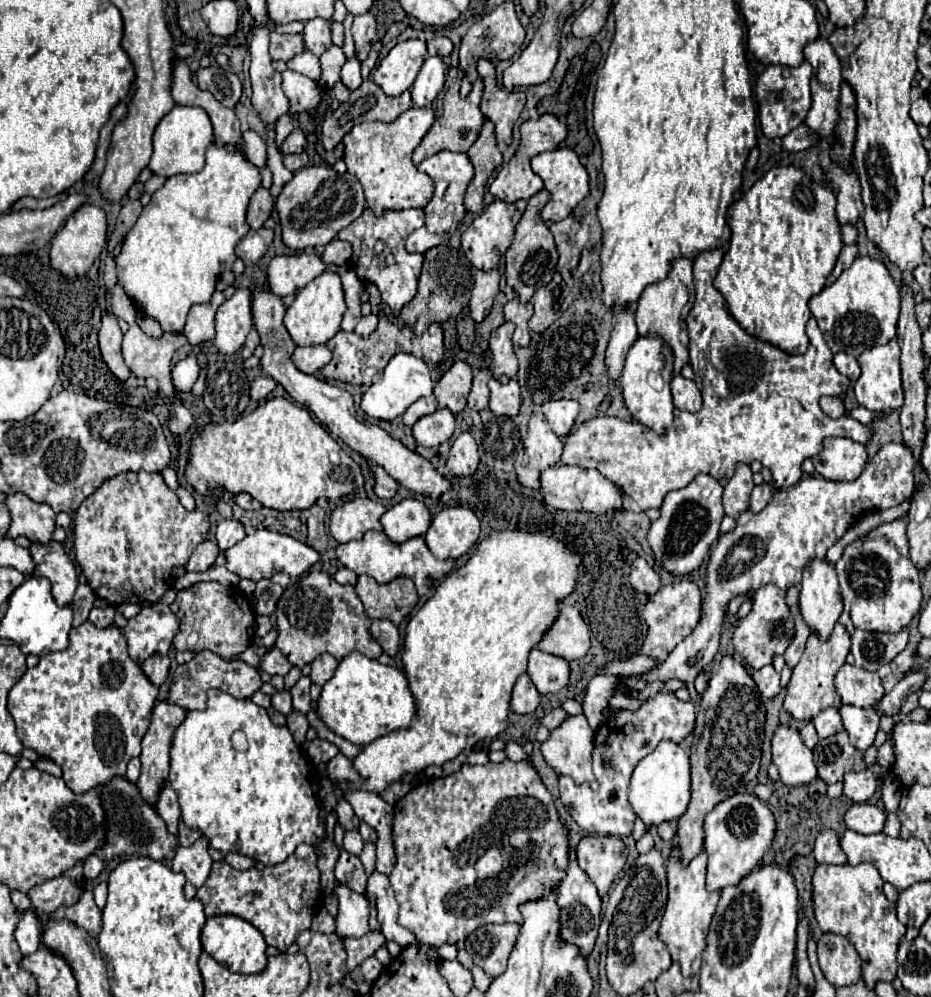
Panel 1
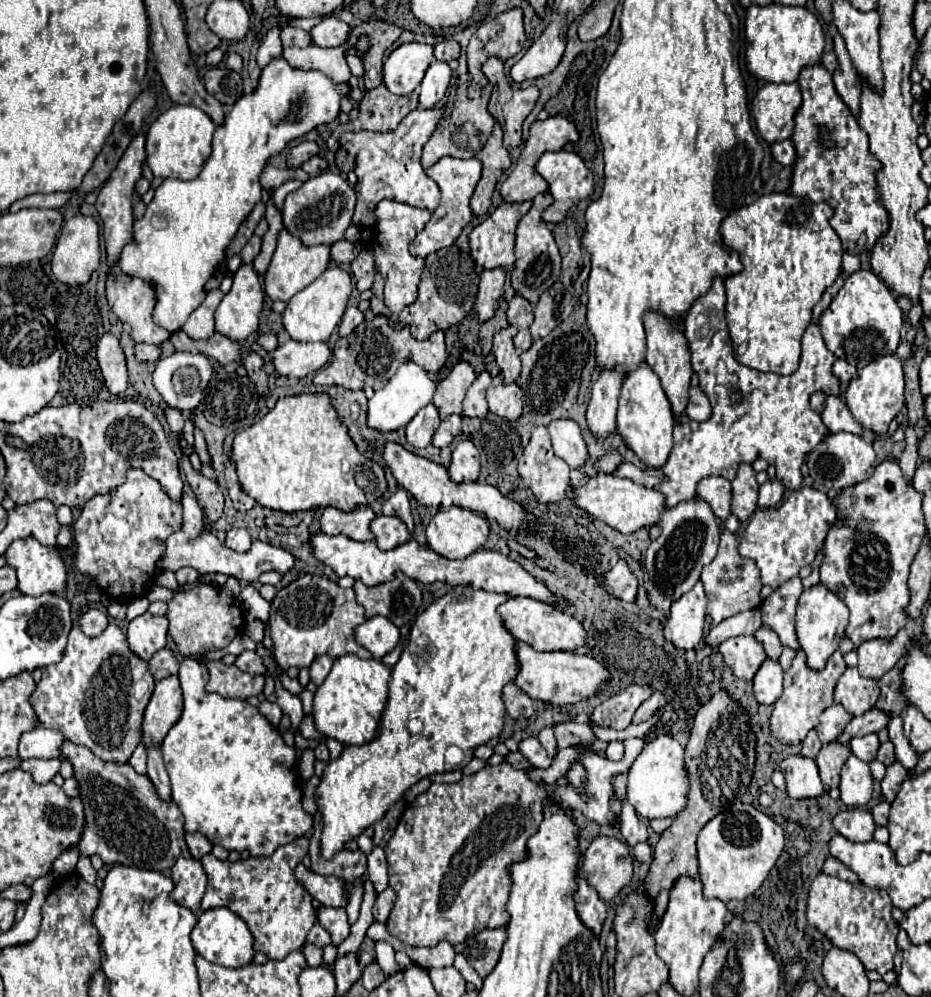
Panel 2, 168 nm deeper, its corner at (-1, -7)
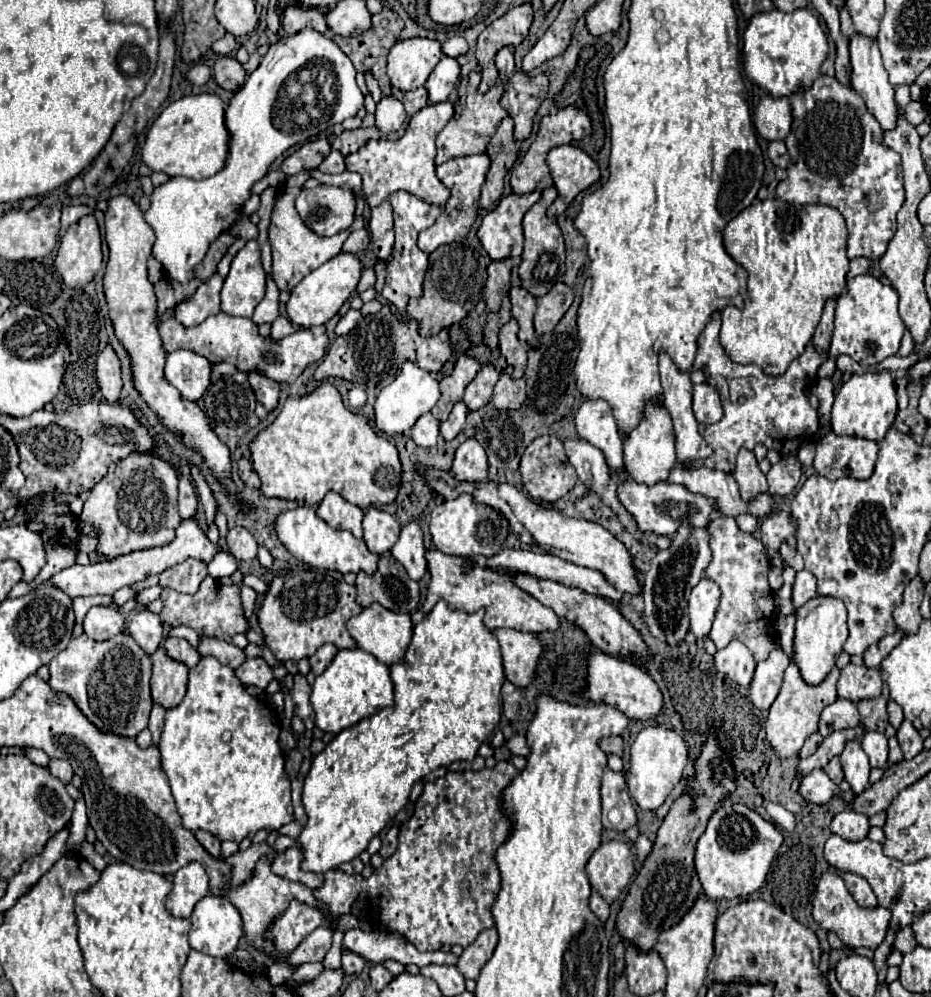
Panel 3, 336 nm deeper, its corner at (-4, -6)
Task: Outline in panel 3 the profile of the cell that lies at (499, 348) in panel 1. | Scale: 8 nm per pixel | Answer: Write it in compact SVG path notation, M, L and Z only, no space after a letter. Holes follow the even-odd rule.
M512 318L500 330L500 352L506 358L506 362L514 368L512 378L522 378L526 370L526 350L518 342L516 334L518 334L518 322Z

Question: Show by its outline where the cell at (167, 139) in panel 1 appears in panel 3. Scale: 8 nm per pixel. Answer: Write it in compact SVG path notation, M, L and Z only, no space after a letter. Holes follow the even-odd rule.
M204 92L196 96L184 96L162 110L146 136L142 160L154 172L204 180L214 176L224 166L226 152L228 132L224 126L224 104L218 96Z

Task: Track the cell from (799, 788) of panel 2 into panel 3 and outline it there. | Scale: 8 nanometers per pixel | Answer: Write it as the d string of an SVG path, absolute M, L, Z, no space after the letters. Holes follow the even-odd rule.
M814 770L800 778L798 792L812 804L826 804L832 796L838 794L838 786L828 778L824 770Z

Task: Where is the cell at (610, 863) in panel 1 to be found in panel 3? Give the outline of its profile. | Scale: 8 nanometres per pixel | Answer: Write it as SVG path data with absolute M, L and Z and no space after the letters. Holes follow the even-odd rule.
M604 842L588 860L586 874L590 886L612 904L620 892L630 884L634 874L634 856L624 842Z

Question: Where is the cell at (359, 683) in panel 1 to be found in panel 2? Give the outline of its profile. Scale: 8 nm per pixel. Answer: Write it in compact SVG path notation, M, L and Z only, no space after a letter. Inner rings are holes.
M351 653L337 657L333 669L313 697L311 717L315 721L315 729L343 745L361 745L363 741L371 741L377 733L379 717L387 705L389 679L391 669L379 659L359 659Z

